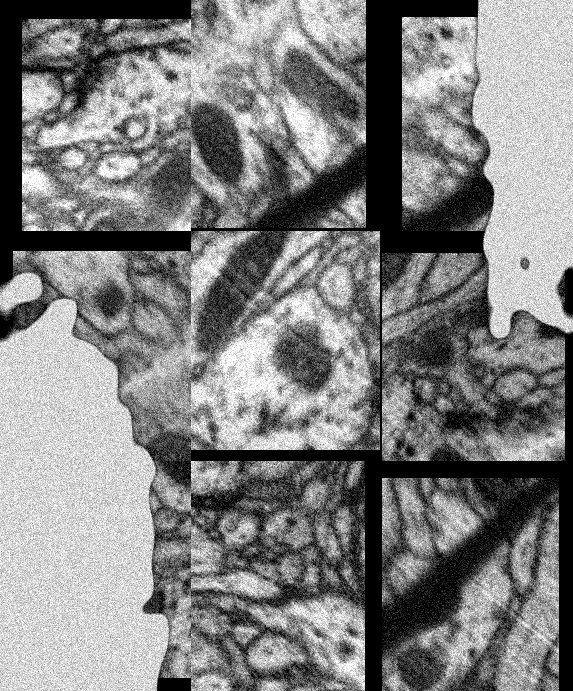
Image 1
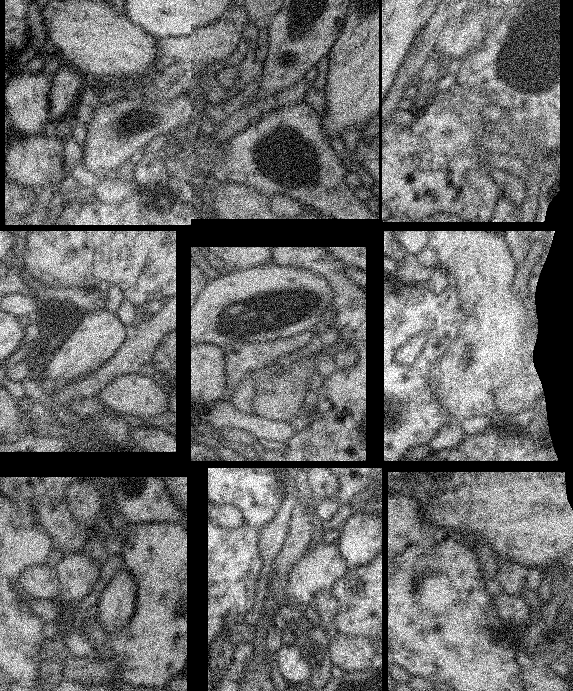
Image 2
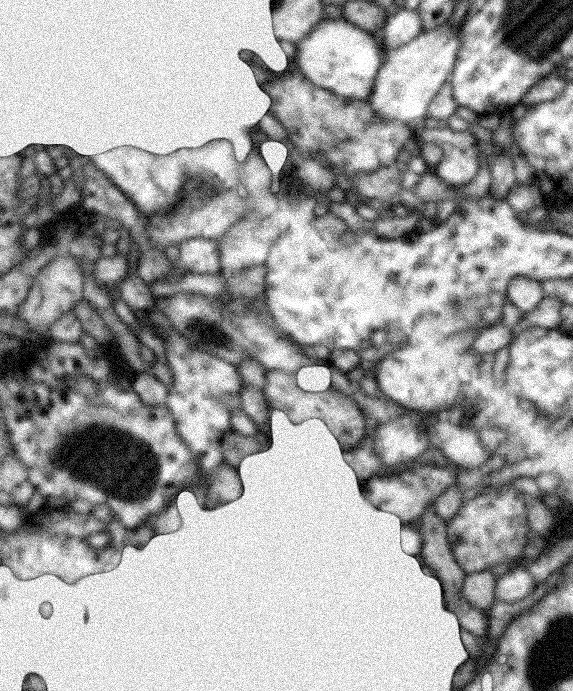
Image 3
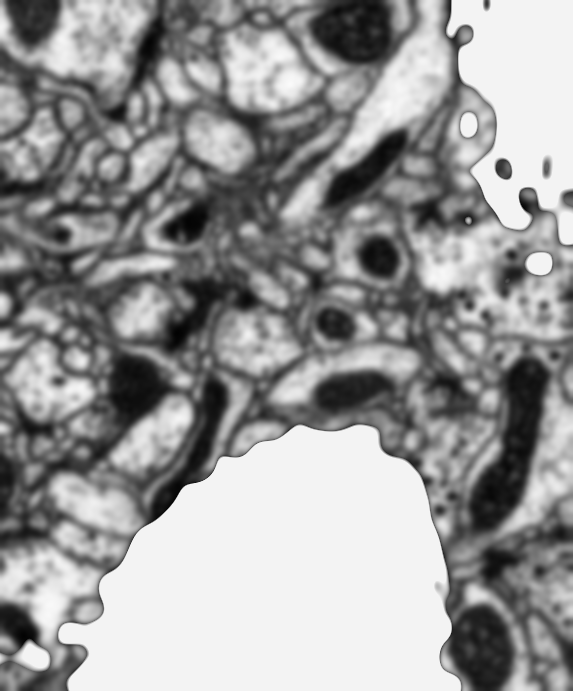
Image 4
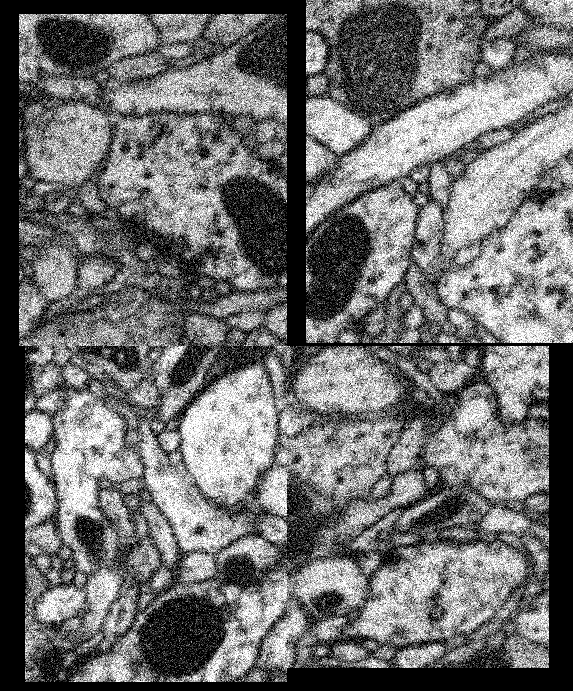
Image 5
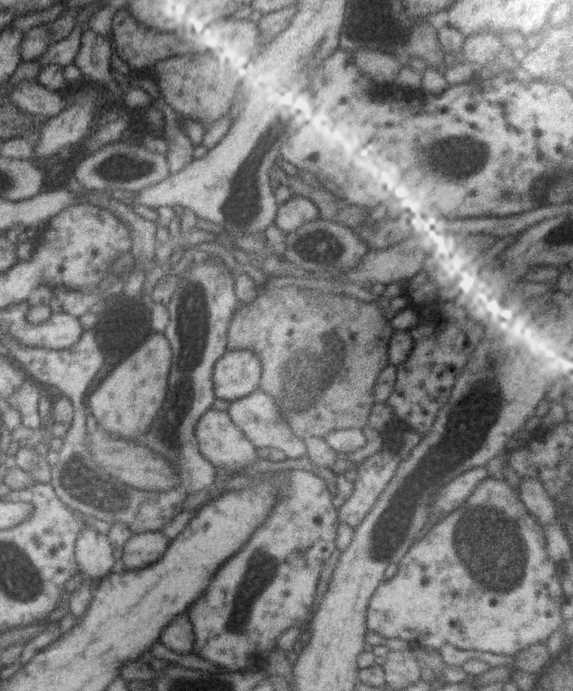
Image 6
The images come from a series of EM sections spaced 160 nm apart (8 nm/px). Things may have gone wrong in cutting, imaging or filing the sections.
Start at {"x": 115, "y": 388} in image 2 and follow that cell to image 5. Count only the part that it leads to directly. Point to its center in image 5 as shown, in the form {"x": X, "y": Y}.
{"x": 339, "y": 129}

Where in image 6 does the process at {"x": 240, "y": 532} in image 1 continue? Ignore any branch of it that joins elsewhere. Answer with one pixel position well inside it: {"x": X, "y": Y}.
{"x": 5, "y": 53}

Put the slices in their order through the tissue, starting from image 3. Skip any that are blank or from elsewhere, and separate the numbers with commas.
3, 2, 4, 6, 1, 5

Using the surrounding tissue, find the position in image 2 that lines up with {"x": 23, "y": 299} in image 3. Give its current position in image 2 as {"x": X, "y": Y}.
{"x": 483, "y": 237}

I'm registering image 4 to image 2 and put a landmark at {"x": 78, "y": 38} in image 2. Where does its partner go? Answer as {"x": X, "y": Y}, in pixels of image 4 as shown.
{"x": 177, "y": 124}

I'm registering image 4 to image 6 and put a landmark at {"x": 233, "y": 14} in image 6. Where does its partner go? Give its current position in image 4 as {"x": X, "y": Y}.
{"x": 308, "y": 105}

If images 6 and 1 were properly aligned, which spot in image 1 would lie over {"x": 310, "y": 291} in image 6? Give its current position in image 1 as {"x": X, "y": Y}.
{"x": 190, "y": 403}

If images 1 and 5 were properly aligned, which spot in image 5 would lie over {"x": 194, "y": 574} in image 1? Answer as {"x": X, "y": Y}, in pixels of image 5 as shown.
{"x": 344, "y": 412}

